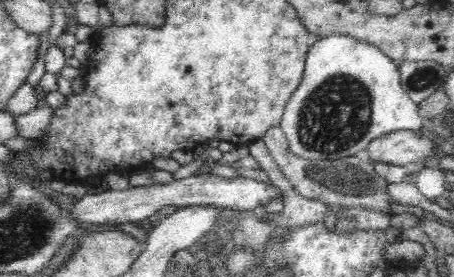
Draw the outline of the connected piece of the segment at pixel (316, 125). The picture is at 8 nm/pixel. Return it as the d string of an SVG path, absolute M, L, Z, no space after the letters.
M333 35L318 39L314 46L309 48L305 60L304 74L302 75L298 88L296 88L294 94L292 94L292 98L288 100L288 104L286 104L286 108L284 108L279 126L284 131L288 141L288 150L292 154L300 158L307 158L308 160L338 160L355 155L357 152L360 152L360 150L366 150L372 140L385 134L390 134L390 132L396 130L418 132L418 130L423 129L422 121L423 118L419 114L418 103L414 103L402 88L401 74L397 62L388 58L379 48L376 48L376 46L372 46L364 41L358 41L352 37Z

